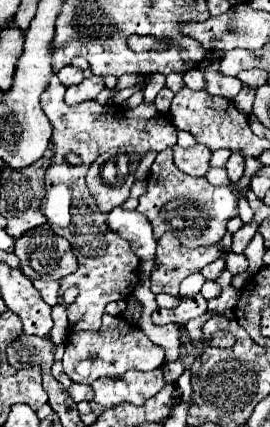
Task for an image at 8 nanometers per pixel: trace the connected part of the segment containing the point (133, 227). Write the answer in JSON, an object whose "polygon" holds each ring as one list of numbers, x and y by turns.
{"polygon":[[117,208,117,210,109,212,107,224,113,232,117,232,121,238,125,238,133,246,133,252,141,260,155,258,157,240,153,238,151,222,147,222,147,218,143,218,143,214,139,214,137,210]]}

